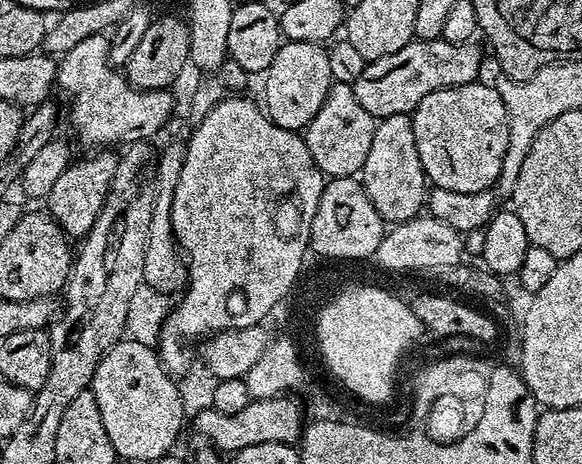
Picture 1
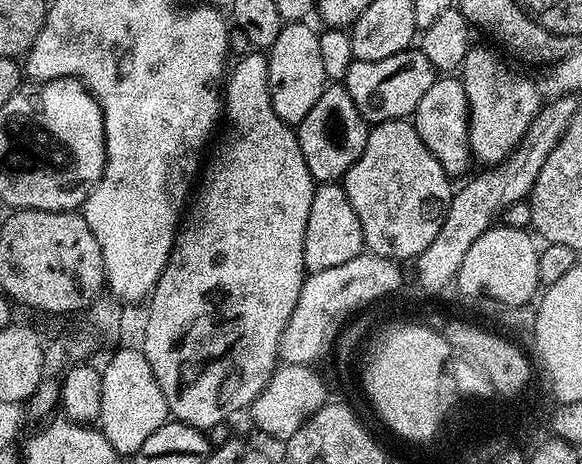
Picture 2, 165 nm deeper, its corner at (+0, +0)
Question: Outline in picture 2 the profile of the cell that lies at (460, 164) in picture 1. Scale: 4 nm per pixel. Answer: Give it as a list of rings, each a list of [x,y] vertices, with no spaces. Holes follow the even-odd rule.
[[[444,74],[436,79],[434,86],[426,90],[422,102],[418,102],[414,113],[414,123],[418,138],[426,142],[426,150],[442,162],[442,170],[450,178],[457,178],[473,163],[472,147],[468,141],[468,103],[464,84],[452,74]]]

